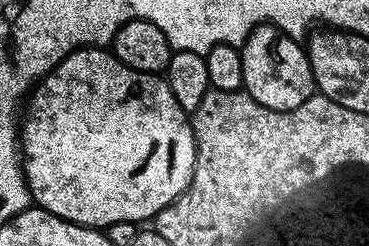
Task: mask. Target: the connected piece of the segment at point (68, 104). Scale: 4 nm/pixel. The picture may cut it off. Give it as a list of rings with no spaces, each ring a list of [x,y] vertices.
[[[78,47],[71,51],[47,75],[39,80],[37,86],[30,92],[27,120],[21,123],[21,166],[23,177],[29,184],[32,200],[44,211],[53,213],[70,223],[79,223],[83,227],[106,229],[117,222],[131,222],[143,225],[154,220],[155,216],[172,203],[182,191],[191,185],[195,172],[195,135],[191,132],[191,120],[188,112],[177,105],[177,97],[173,97],[173,89],[169,89],[166,78],[162,74],[150,75],[144,71],[135,71],[125,65],[110,50],[102,47]]]

